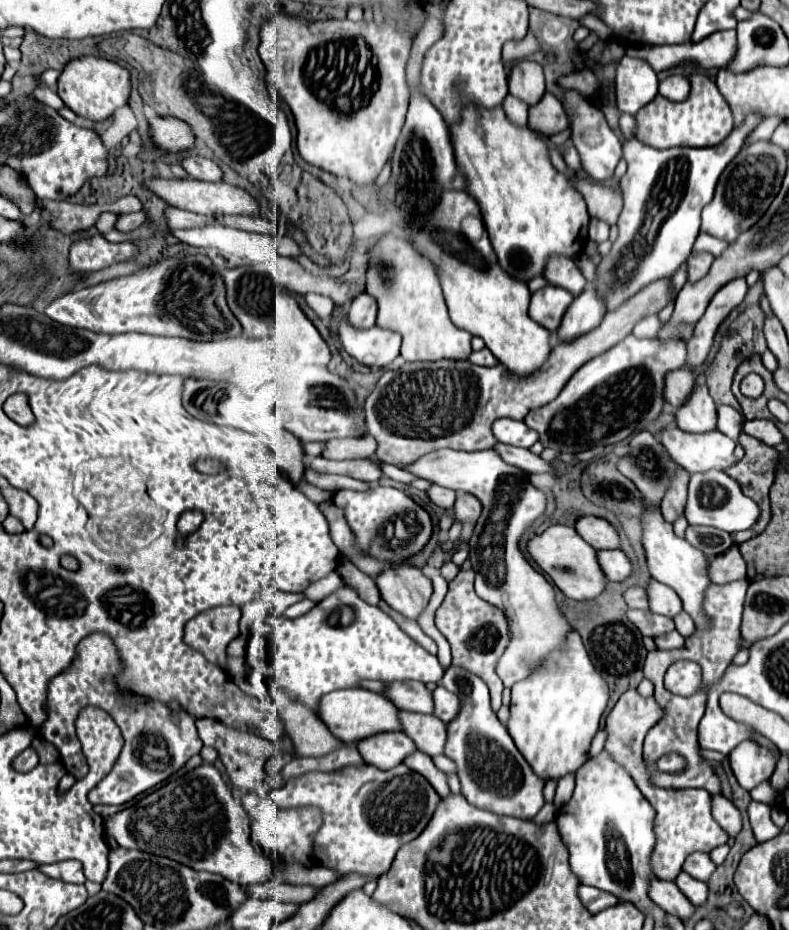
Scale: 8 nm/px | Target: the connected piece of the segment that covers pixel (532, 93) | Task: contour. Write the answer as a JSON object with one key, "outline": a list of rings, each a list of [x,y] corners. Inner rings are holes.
{"outline":[[[521,60],[509,76],[509,92],[529,106],[539,104],[545,94],[543,68],[533,60]]]}

